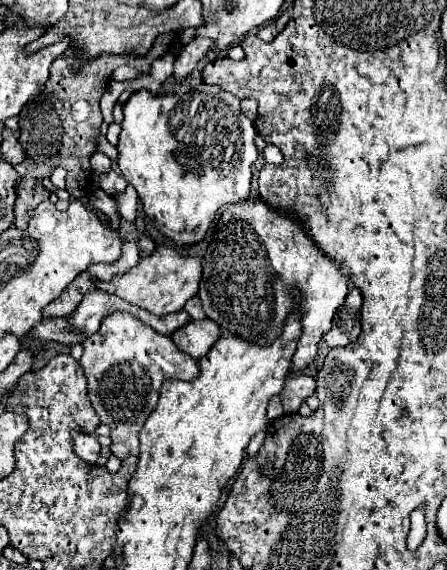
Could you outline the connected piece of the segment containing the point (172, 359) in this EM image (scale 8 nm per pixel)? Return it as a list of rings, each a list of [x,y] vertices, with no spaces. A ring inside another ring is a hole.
[[[111,313],[103,319],[99,331],[95,337],[89,337],[85,343],[85,353],[81,357],[81,365],[85,369],[85,375],[89,379],[89,399],[101,419],[101,423],[109,425],[111,429],[111,453],[119,457],[121,461],[129,455],[139,455],[139,431],[145,423],[145,419],[151,415],[151,411],[157,407],[159,391],[165,379],[183,379],[191,381],[199,375],[199,363],[181,353],[171,337],[155,333],[151,327],[135,319],[131,313]]]

